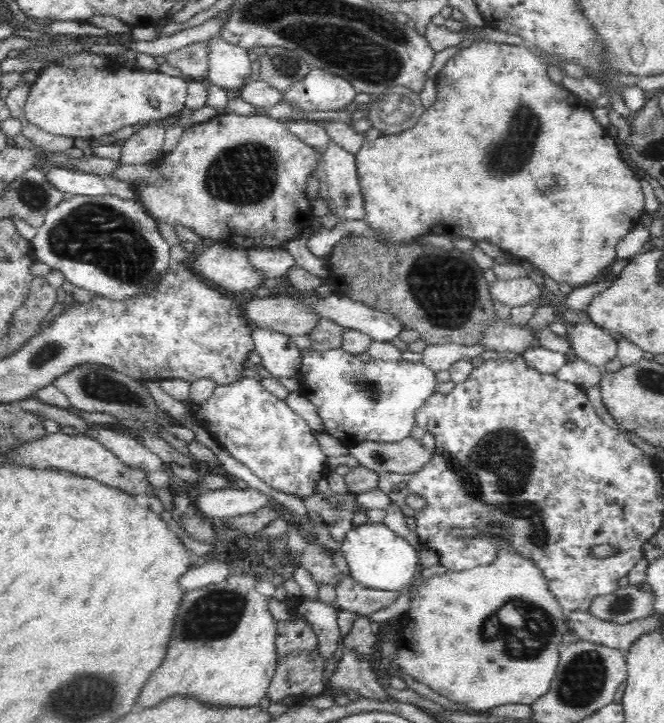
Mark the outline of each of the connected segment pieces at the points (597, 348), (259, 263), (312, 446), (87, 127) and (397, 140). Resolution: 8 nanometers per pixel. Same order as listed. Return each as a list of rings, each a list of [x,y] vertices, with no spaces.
[[[592,322],[570,327],[567,337],[577,358],[596,367],[604,368],[607,362],[617,356],[616,340]]]
[[[256,248],[246,250],[253,266],[265,274],[265,278],[278,278],[287,275],[287,271],[298,263],[296,257],[284,248]]]
[[[253,378],[218,386],[212,397],[197,405],[194,419],[217,444],[248,466],[270,488],[307,497],[316,494],[316,484],[325,478],[326,455],[312,435],[310,426],[285,401],[278,400]]]
[[[86,50],[35,74],[29,84],[24,117],[54,136],[92,140],[123,126],[180,113],[185,107],[187,84],[188,79],[182,76],[120,67],[115,61]]]
[[[474,42],[470,47],[460,49],[448,60],[435,79],[438,85],[437,98],[433,105],[424,109],[422,116],[410,130],[404,130],[400,134],[382,134],[375,140],[365,141],[355,153],[359,185],[367,214],[364,221],[372,229],[376,229],[384,245],[408,244],[424,234],[459,234],[462,238],[471,238],[476,242],[487,240],[496,244],[510,256],[528,260],[538,267],[539,274],[552,278],[557,283],[566,282],[572,288],[591,284],[600,272],[616,261],[616,244],[639,224],[641,216],[646,213],[640,178],[622,158],[615,139],[596,121],[592,108],[562,84],[550,81],[548,65],[536,50],[525,44],[512,46],[499,42]]]

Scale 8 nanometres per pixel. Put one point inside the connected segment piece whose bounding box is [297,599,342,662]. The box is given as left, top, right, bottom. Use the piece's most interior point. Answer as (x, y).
(321, 618)

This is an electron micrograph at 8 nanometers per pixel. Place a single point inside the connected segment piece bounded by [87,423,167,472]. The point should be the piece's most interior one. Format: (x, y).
(126, 448)

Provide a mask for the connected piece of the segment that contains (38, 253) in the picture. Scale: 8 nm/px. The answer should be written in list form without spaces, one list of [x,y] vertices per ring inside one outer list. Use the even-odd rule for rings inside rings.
[[[115,194],[67,196],[48,210],[43,225],[32,240],[32,255],[40,263],[60,271],[66,281],[76,288],[86,289],[94,296],[108,297],[114,301],[148,294],[156,286],[161,274],[170,266],[170,245],[158,231],[156,219],[147,213],[145,206],[136,199],[123,199]]]

